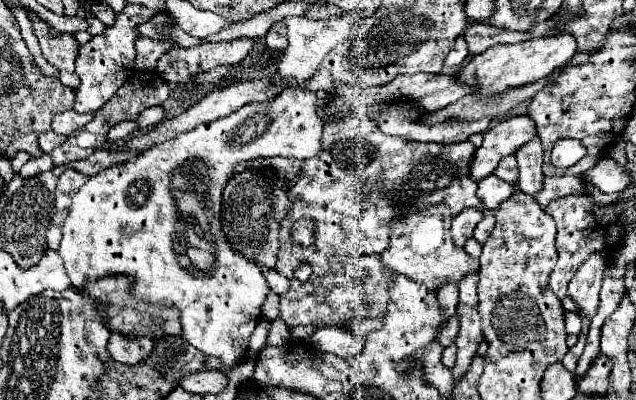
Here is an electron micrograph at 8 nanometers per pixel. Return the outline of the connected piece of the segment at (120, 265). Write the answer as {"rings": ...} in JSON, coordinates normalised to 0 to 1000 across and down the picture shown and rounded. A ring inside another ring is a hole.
{"rings":[[[456,220],[456,230],[443,230],[443,240],[434,240],[431,255],[425,255],[425,260],[390,260],[387,270],[377,270],[374,280],[368,280],[355,295],[343,295],[336,305],[314,310],[311,320],[305,320],[299,330],[289,330],[286,340],[280,340],[274,350],[261,350],[261,360],[245,360],[242,370],[233,370],[230,380],[220,380],[214,395],[208,395],[195,410],[182,410],[176,420],[167,420],[167,425],[154,430],[151,440],[145,440],[113,495],[110,540],[101,555],[97,605],[94,605],[94,620],[91,620],[91,635],[101,650],[101,670],[104,670],[104,685],[110,690],[110,700],[113,700],[113,715],[132,720],[132,715],[142,715],[142,710],[148,710],[148,700],[164,695],[164,690],[208,685],[208,695],[214,705],[211,720],[208,720],[214,750],[230,750],[230,755],[239,755],[239,760],[248,760],[248,765],[277,765],[277,770],[283,770],[283,785],[286,785],[283,805],[286,805],[289,845],[302,865],[308,865],[314,880],[346,895],[349,920],[355,920],[355,925],[371,920],[390,880],[390,850],[393,850],[393,840],[396,840],[396,830],[399,830],[399,820],[409,800],[409,770],[412,770],[412,760],[421,740],[425,715],[421,715],[412,675],[403,660],[396,660],[393,650],[387,650],[381,635],[374,635],[371,625],[365,625],[358,615],[358,605],[349,585],[349,570],[346,570],[349,475],[352,475],[352,460],[371,430],[371,415],[381,410],[381,405],[403,400],[403,395],[425,395],[425,390],[453,390],[453,395],[469,395],[469,400],[484,400],[484,395],[500,390],[500,380],[506,375],[506,350],[503,345],[506,345],[506,315],[509,310],[506,310],[503,290],[497,285],[497,250],[500,245],[497,245],[494,230],[481,230],[481,225],[472,225],[472,220]],[[425,280],[434,280],[434,295],[425,295]]]}

